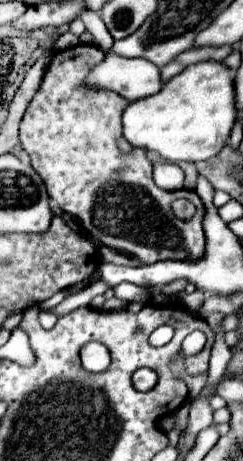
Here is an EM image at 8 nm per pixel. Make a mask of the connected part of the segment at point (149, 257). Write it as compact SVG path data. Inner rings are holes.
M78 44L70 50L56 52L42 84L26 108L26 114L20 124L20 142L22 148L28 152L32 168L42 176L50 198L62 208L76 216L82 228L96 238L100 244L118 250L128 256L140 258L144 264L154 264L160 260L190 260L196 262L204 256L204 232L202 232L202 216L204 206L202 200L194 190L176 190L168 192L154 184L152 180L152 162L142 148L134 148L130 154L122 154L120 164L120 150L116 148L116 138L122 134L120 116L128 106L128 100L98 88L86 88L86 76L94 64L102 62L104 52L92 44ZM122 198L124 198L124 236L122 236ZM178 198L186 198L196 206L196 214L190 220L180 220L172 212L172 202Z

